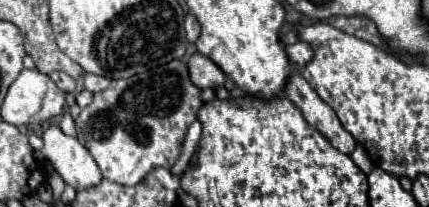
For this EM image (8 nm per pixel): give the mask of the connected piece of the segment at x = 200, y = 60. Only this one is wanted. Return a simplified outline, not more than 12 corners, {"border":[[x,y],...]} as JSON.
{"border":[[203,54],[189,58],[191,82],[201,90],[225,82],[223,70]]}

